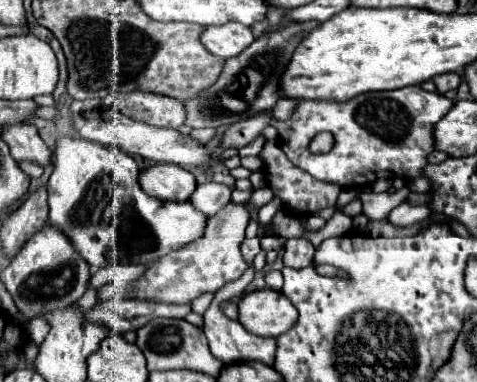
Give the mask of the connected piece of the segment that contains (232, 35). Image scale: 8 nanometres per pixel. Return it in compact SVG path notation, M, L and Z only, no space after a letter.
M229 21L225 25L217 27L205 27L201 33L201 43L209 53L215 53L223 59L239 55L245 47L249 47L255 41L249 27Z

